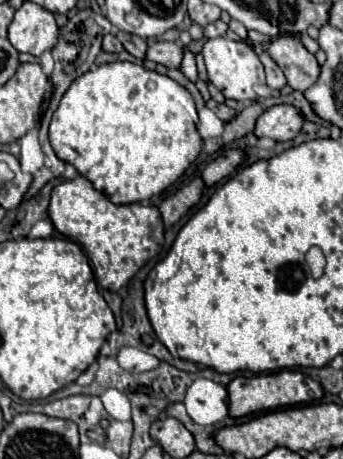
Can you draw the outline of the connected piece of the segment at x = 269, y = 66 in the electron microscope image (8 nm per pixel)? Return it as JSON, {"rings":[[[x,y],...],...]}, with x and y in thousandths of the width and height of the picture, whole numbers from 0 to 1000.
{"rings":[[[767,113],[761,122],[761,139],[773,144],[773,166],[778,166],[778,187],[790,192],[790,196],[819,196],[831,183],[837,183],[837,174],[831,174],[831,161],[825,161],[825,153],[790,131],[790,122],[778,118],[778,113]]]}

